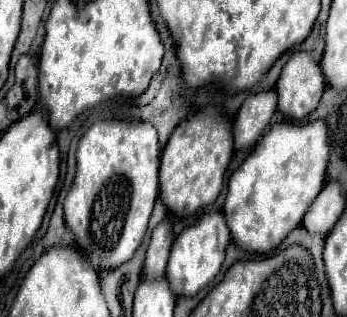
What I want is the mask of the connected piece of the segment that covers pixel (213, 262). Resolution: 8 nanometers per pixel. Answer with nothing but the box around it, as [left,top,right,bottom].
[166,213,230,297]

